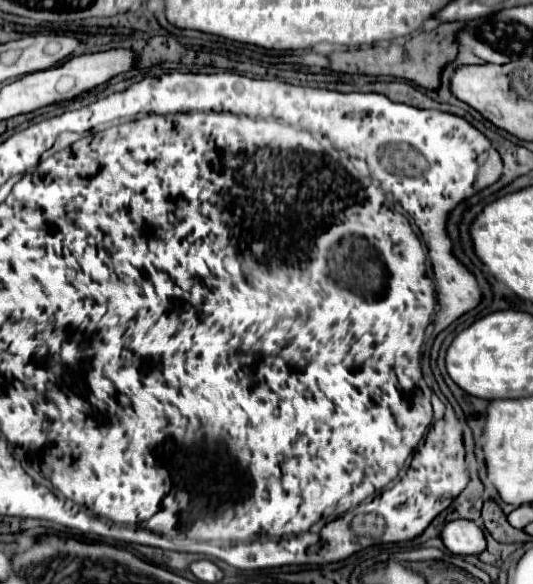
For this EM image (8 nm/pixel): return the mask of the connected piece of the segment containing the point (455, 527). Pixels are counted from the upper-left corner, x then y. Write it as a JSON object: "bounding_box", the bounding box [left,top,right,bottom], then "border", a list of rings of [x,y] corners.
{"bounding_box":[444,519,486,555],"border":[[[458,519],[444,527],[444,545],[456,555],[480,555],[486,549],[484,531],[470,519]]]}

